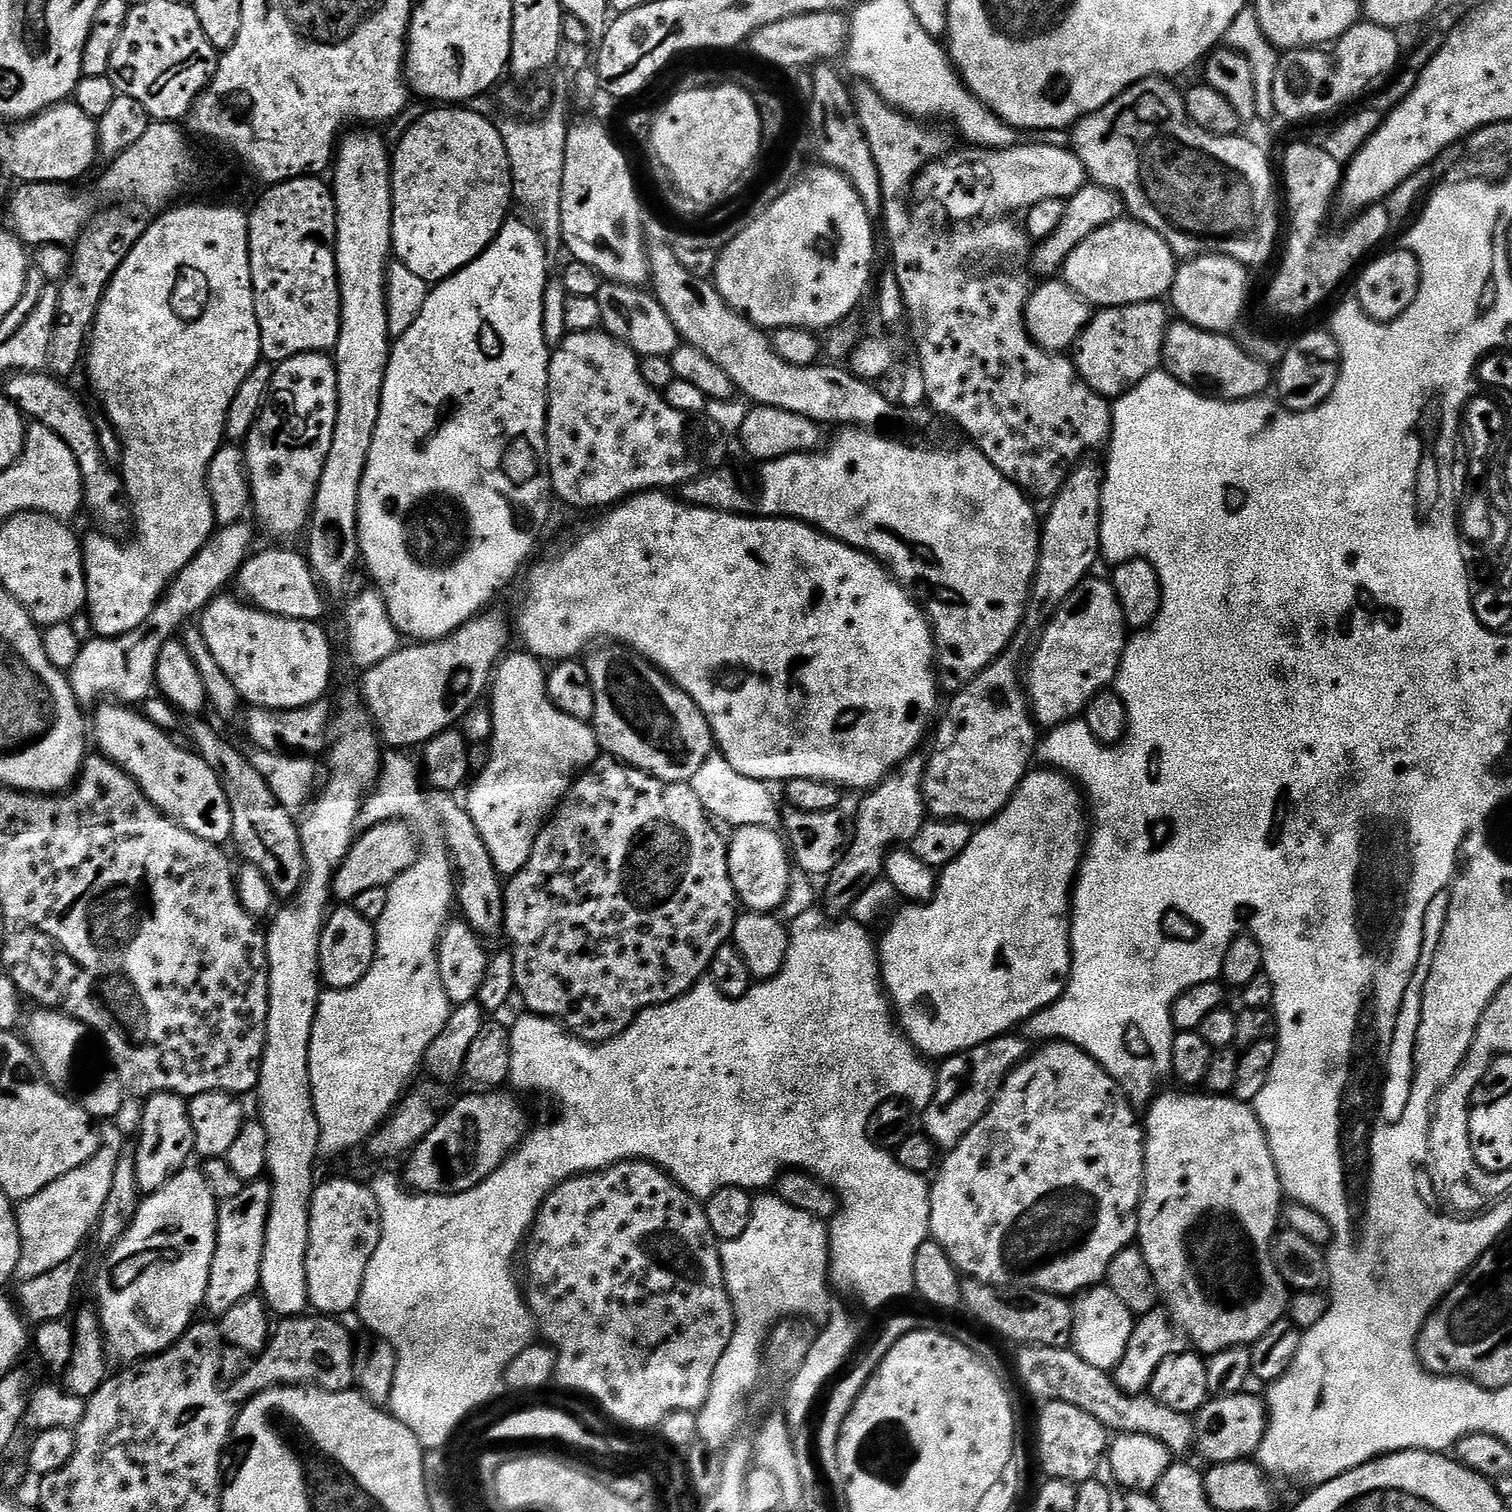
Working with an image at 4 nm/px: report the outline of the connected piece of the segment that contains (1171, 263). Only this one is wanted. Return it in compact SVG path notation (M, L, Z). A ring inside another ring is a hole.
M1121 218L1110 226L1102 226L1102 230L1094 230L1090 238L1082 241L1068 255L1062 269L1063 283L1073 292L1087 300L1089 305L1101 308L1121 308L1124 304L1141 304L1147 300L1160 300L1167 297L1172 290L1176 277L1178 258L1170 250L1170 246L1154 230L1145 224L1139 224L1131 218Z

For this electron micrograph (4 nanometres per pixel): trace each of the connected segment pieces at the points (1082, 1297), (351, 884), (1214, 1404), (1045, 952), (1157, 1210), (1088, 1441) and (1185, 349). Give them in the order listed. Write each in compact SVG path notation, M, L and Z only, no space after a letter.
M1097 1286L1081 1292L1072 1304L1072 1342L1071 1347L1090 1366L1098 1366L1098 1370L1112 1372L1118 1362L1122 1362L1122 1354L1126 1354L1126 1346L1130 1346L1130 1334L1134 1334L1137 1317L1107 1286Z
M387 820L384 824L376 824L373 828L365 828L353 839L352 849L338 866L332 878L332 895L337 901L351 902L365 890L387 888L416 861L418 847L416 836L407 823L398 820Z
M1245 1390L1233 1396L1217 1396L1209 1399L1195 1417L1196 1443L1195 1451L1200 1451L1208 1459L1209 1465L1222 1462L1238 1462L1255 1457L1260 1449L1262 1438L1268 1429L1268 1409L1265 1401L1251 1396Z
M1059 770L1029 771L1024 781L1017 786L1010 802L998 815L973 831L970 846L954 858L939 873L936 881L936 892L931 900L914 904L905 903L892 916L888 929L878 936L878 955L880 958L880 978L887 991L892 1005L894 1019L908 1041L916 1047L916 1051L925 1058L940 1056L947 1058L970 1050L974 1046L982 1046L982 1042L990 1042L999 1036L1009 1035L1019 1029L1025 1020L1036 1012L1051 1008L1053 1002L1062 995L1068 985L1068 975L1072 969L1072 943L1070 942L1070 901L1072 886L1076 883L1076 874L1080 871L1080 861L1084 858L1086 841L1090 835L1090 820L1086 815L1086 800L1075 780Z
M1176 1090L1180 1092L1164 1092L1161 1091L1147 1105L1148 1124L1146 1120L1146 1139L1144 1142L1144 1194L1140 1201L1140 1231L1138 1233L1138 1247L1141 1254L1146 1258L1146 1264L1150 1266L1150 1274L1154 1274L1154 1282L1156 1283L1156 1291L1159 1299L1162 1301L1163 1307L1166 1309L1169 1316L1172 1317L1176 1327L1188 1337L1191 1347L1200 1354L1211 1354L1221 1352L1227 1348L1242 1348L1255 1344L1258 1338L1262 1338L1262 1334L1266 1334L1266 1330L1270 1330L1270 1326L1274 1326L1274 1322L1285 1319L1288 1302L1290 1299L1290 1289L1288 1283L1282 1278L1282 1274L1276 1269L1276 1257L1274 1255L1274 1241L1278 1235L1278 1229L1282 1224L1282 1209L1286 1204L1284 1188L1280 1184L1280 1175L1276 1169L1276 1163L1272 1157L1272 1151L1268 1145L1268 1136L1264 1132L1264 1127L1260 1125L1260 1119L1256 1117L1252 1104L1244 1104L1241 1100L1233 1098L1228 1094L1203 1094L1204 1096L1191 1096L1191 1091Z
M1048 1402L1040 1412L1040 1425L1036 1428L1036 1452L1040 1455L1040 1468L1049 1480L1069 1480L1071 1484L1079 1485L1084 1480L1093 1479L1096 1472L1105 1463L1110 1447L1109 1429L1098 1422L1098 1418L1090 1418L1086 1410L1078 1406L1070 1406L1070 1402Z
M1183 322L1169 323L1168 329L1164 331L1164 354L1162 357L1163 371L1169 374L1178 382L1182 382L1188 388L1195 388L1206 396L1218 400L1255 400L1263 397L1264 392L1269 391L1274 376L1270 368L1252 358L1236 340L1231 340L1231 335L1219 332L1207 332L1193 324Z

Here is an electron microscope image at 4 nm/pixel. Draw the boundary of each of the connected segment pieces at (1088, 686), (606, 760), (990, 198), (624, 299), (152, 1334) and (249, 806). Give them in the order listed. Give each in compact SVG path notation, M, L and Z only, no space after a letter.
M1085 578L1076 589L1073 590L1067 598L1062 601L1060 607L1057 608L1053 614L1051 620L1045 623L1042 631L1039 633L1038 640L1040 639L1040 645L1036 648L1036 653L1032 656L1032 665L1028 668L1028 676L1026 672L1026 695L1028 697L1028 703L1030 705L1030 711L1034 717L1035 723L1040 726L1055 726L1058 724L1065 724L1068 720L1077 719L1083 713L1084 708L1094 697L1100 692L1105 691L1115 681L1116 671L1120 668L1120 656L1124 653L1124 645L1126 643L1126 625L1124 622L1124 611L1120 605L1120 599L1114 589L1112 589L1111 583L1107 579L1104 580L1092 580L1093 578Z
M607 754L597 756L589 768L573 779L568 793L540 829L534 850L530 850L530 862L526 862L518 874L507 877L504 884L504 932L512 943L510 951L514 958L519 999L520 996L524 999L528 1007L525 1009L531 1015L557 1020L573 1036L587 1044L604 1044L607 1040L614 1040L636 1021L639 1012L685 996L707 973L714 954L731 941L737 915L738 901L728 869L728 845L725 837L716 833L707 821L707 812L702 802L698 802L698 794L694 794L691 783L667 784Z
M1018 142L1012 148L965 147L965 152L953 150L947 156L933 160L920 171L914 181L914 192L924 200L937 200L956 222L976 222L981 218L1004 218L1021 210L1034 207L1038 202L1046 202L1046 198L1058 198L1067 202L1086 182L1084 163L1076 157L1071 147L1058 144L1024 144Z
M615 282L601 283L596 295L598 310L602 314L600 319L603 331L609 332L623 344L628 344L636 351L637 356L667 356L682 343L674 322L670 322L670 314L656 301L651 291L631 284L617 284Z
M186 1166L174 1178L170 1178L170 1182L166 1182L166 1186L162 1186L157 1192L147 1193L140 1201L140 1208L136 1212L136 1216L130 1221L126 1234L122 1234L122 1238L117 1244L107 1249L104 1265L100 1268L100 1273L96 1276L96 1301L95 1307L100 1314L100 1324L104 1327L104 1335L107 1343L120 1356L125 1356L128 1362L139 1362L150 1356L157 1356L160 1352L164 1352L171 1344L176 1343L189 1328L192 1327L197 1319L196 1311L204 1308L204 1299L208 1293L208 1283L212 1275L210 1274L210 1266L214 1258L214 1250L216 1249L216 1214L218 1211L218 1201L215 1194L210 1190L210 1182L205 1178L203 1171L199 1167Z
M196 714L187 717L188 736L192 739L191 747L204 759L206 766L214 770L226 794L226 802L230 802L231 843L236 844L240 851L241 861L262 870L262 878L270 882L273 897L295 896L302 886L306 872L297 817L286 806L279 804L274 791L270 790L268 780L251 765L247 755L240 753L226 737L220 736L214 725L200 719L204 718Z

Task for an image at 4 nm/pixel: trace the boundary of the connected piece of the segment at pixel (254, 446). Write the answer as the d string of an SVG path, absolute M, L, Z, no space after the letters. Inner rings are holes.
M307 352L273 367L268 393L246 437L250 504L266 531L296 536L307 529L337 418L338 378L331 355Z

